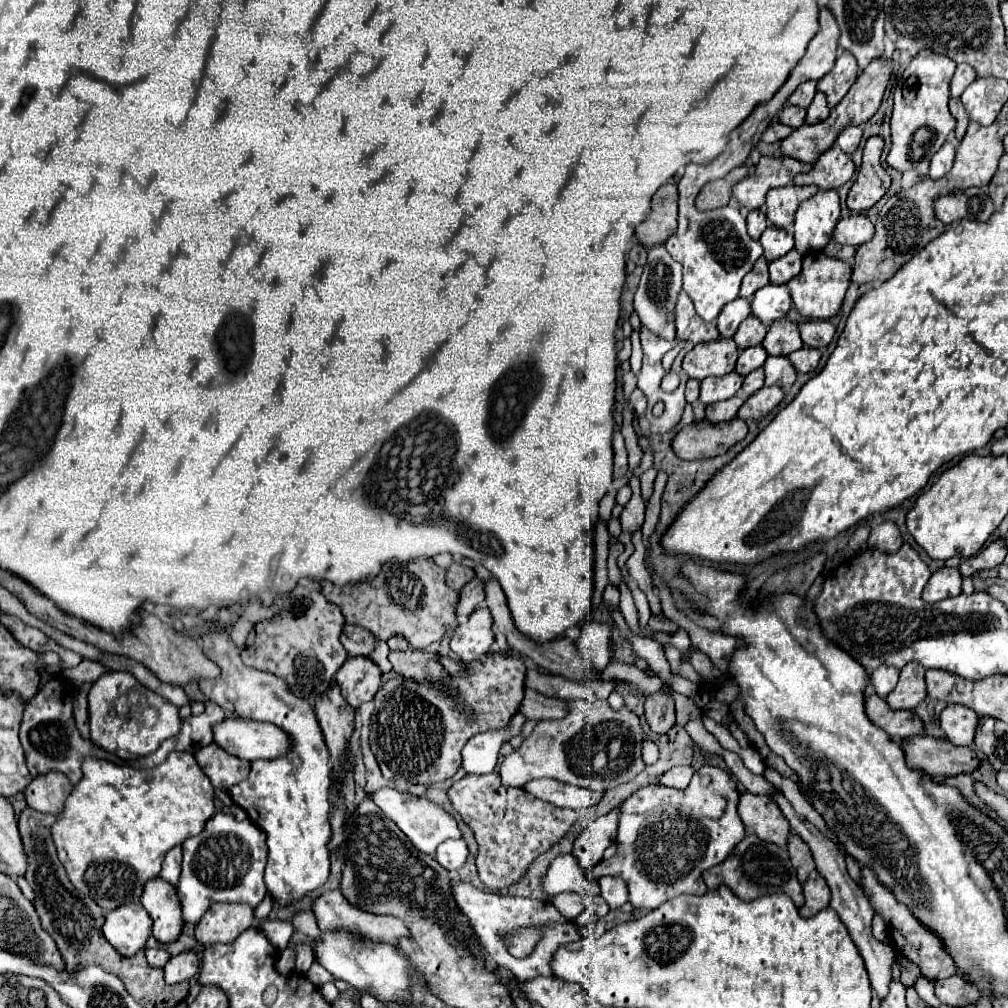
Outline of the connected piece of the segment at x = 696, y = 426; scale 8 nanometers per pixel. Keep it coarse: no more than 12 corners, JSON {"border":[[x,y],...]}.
{"border":[[739,419],[695,421],[673,449],[687,461],[709,459],[745,439]]}

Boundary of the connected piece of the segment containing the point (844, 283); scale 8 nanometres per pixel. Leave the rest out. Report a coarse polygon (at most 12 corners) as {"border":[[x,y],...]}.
{"border":[[825,253],[803,257],[787,287],[803,317],[831,319],[851,265]]}

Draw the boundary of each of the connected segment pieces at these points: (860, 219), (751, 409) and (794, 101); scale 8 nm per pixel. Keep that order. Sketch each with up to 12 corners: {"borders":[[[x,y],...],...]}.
{"borders":[[[865,215],[837,223],[833,241],[859,247],[875,227]],[[763,387],[739,409],[737,417],[763,419],[785,397],[779,387]],[[817,81],[801,83],[789,97],[789,105],[809,107]]]}

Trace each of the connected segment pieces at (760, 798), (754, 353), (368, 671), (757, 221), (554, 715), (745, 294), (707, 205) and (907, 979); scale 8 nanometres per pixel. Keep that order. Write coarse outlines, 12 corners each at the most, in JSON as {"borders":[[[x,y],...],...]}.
{"borders":[[[743,793],[743,825],[767,843],[787,845],[791,831],[769,795]],[[761,345],[741,351],[735,371],[741,375],[763,367]],[[349,657],[337,671],[353,709],[371,701],[381,669],[369,657]],[[761,209],[749,211],[747,231],[759,239],[767,229],[767,217]],[[525,689],[519,709],[527,719],[561,719],[563,699]],[[761,259],[741,283],[741,297],[751,299],[757,289],[769,285],[767,265]],[[739,165],[725,177],[709,181],[697,195],[699,211],[729,203],[735,183],[747,177]],[[897,953],[901,963],[901,983],[913,987],[921,975],[919,967]]]}

